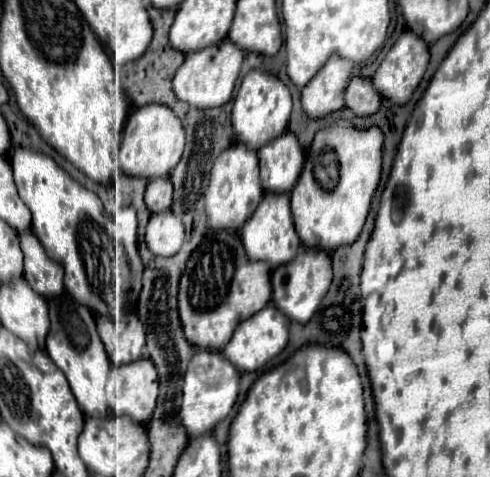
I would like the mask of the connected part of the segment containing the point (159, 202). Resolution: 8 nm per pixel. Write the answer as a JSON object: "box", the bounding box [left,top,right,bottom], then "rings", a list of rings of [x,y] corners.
{"box":[144,178,172,212],"rings":[[[152,178],[148,180],[144,202],[150,212],[164,212],[172,204],[172,182],[168,178]]]}

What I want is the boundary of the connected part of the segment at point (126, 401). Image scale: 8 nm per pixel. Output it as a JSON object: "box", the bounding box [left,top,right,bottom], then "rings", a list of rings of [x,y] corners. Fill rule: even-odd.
{"box":[104,356,158,424],"rings":[[[146,356],[118,367],[114,367],[110,362],[104,396],[106,396],[106,406],[108,406],[108,414],[104,414],[104,416],[127,416],[134,422],[146,424],[148,418],[152,416],[152,410],[154,410],[156,398],[158,398],[156,366],[152,366],[152,360]]]}

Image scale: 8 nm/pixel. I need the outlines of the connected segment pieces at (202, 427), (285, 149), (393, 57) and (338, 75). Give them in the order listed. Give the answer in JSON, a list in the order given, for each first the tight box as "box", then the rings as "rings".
[{"box":[180,350,240,436],"rings":[[[218,350],[194,352],[184,378],[184,396],[182,396],[182,408],[180,408],[180,418],[190,436],[212,432],[214,426],[230,414],[238,398],[238,380],[240,380],[240,372],[236,370],[236,366],[232,366],[232,362],[228,362],[222,356],[222,352]]]},{"box":[258,130,304,192],"rings":[[[290,130],[272,138],[258,150],[260,160],[260,180],[264,190],[272,192],[288,192],[294,188],[302,164],[304,150]]]},{"box":[372,30,428,104],"rings":[[[404,30],[398,40],[394,42],[394,46],[390,48],[390,52],[386,54],[386,58],[380,62],[376,74],[372,76],[372,82],[376,86],[376,90],[384,96],[384,98],[390,98],[392,102],[396,104],[406,104],[414,92],[414,88],[420,84],[424,72],[426,72],[426,66],[428,66],[428,44],[412,34],[412,30]]]},{"box":[302,54,352,118],"rings":[[[332,54],[318,74],[302,88],[302,108],[310,118],[322,118],[344,106],[344,90],[352,76],[352,62]]]}]

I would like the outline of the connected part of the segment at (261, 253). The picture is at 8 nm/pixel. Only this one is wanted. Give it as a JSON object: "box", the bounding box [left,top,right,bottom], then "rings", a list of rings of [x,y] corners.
{"box":[240,194,302,268],"rings":[[[264,194],[254,214],[248,218],[248,222],[244,222],[240,236],[242,236],[248,258],[264,260],[272,264],[272,268],[290,262],[302,246],[296,234],[296,228],[294,228],[292,212],[290,212],[290,196],[288,194]]]}

